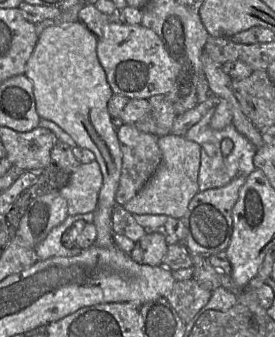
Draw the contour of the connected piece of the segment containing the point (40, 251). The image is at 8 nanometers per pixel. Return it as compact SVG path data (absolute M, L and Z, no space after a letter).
M89 212L85 214L68 215L66 219L58 226L54 227L46 236L46 238L35 247L35 251L39 260L45 260L54 256L75 256L79 254L82 249L79 247L66 248L61 243L61 237L71 225L78 221L84 220L86 223L92 223L94 213Z

